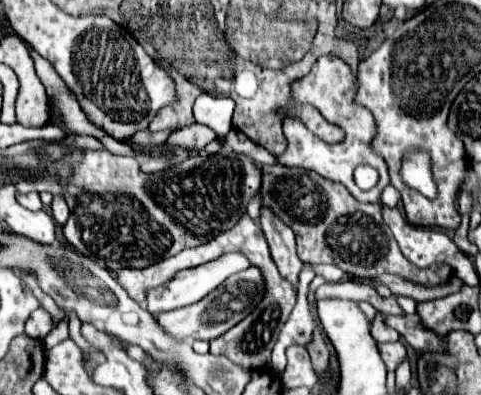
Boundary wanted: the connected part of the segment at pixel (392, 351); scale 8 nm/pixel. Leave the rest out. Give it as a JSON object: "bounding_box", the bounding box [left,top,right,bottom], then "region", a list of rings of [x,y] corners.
{"bounding_box":[379,343,407,371],"region":[[[383,343],[383,345],[379,345],[379,353],[381,353],[381,357],[383,357],[389,371],[395,371],[407,355],[405,347],[401,343],[387,343],[387,345]]]}

